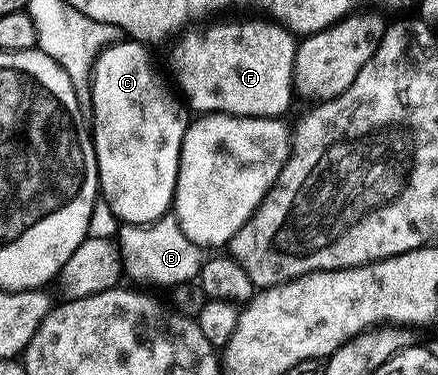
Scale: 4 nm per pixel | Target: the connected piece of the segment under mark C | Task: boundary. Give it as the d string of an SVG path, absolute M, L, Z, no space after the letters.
M121 41L115 46L103 52L99 56L93 68L93 84L95 89L91 93L91 107L95 110L95 119L93 115L93 138L95 140L95 156L99 162L99 190L101 192L102 202L107 202L107 207L116 215L117 218L123 219L124 224L128 223L154 223L162 215L168 214L175 198L175 185L179 181L179 154L183 148L183 133L185 122L183 115L179 112L180 100L171 96L171 91L165 84L159 80L157 72L151 68L151 59L147 56L148 48L138 41Z

